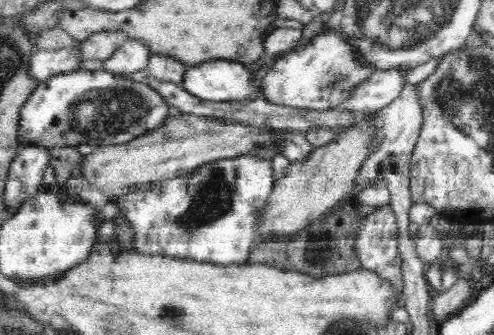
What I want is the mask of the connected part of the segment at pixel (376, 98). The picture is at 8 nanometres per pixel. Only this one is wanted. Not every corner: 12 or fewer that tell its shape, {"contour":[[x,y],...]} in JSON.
{"contour":[[375,70],[342,108],[380,111],[400,96],[409,71]]}

